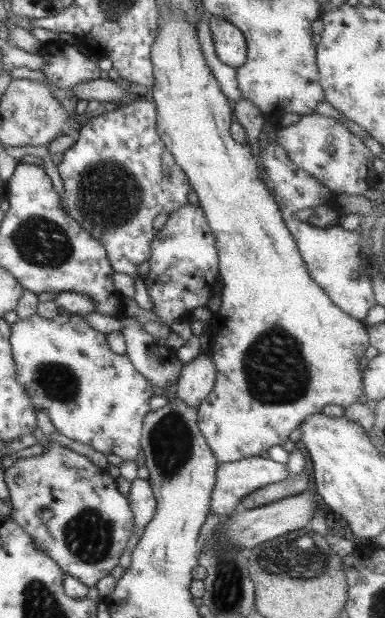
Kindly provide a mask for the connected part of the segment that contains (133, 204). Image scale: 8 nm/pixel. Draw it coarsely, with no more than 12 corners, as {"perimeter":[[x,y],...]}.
{"perimeter":[[154,101],[86,117],[62,153],[61,206],[133,300],[157,215],[191,183],[156,133]]}

